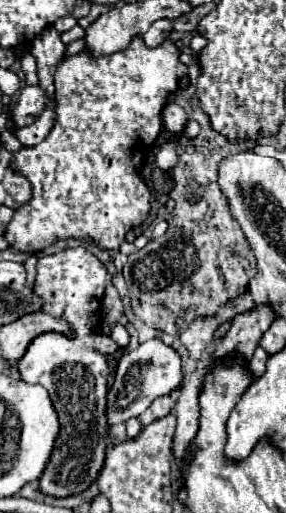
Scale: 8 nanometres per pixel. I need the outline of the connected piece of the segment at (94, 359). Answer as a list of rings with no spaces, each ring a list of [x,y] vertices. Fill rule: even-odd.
[[[67,247],[55,255],[45,255],[37,261],[37,279],[33,291],[41,297],[43,311],[57,319],[65,319],[73,331],[73,337],[55,331],[37,335],[29,343],[25,355],[19,359],[21,379],[25,383],[43,385],[49,391],[51,401],[59,413],[61,433],[55,443],[53,457],[39,479],[39,489],[47,495],[67,497],[73,493],[81,493],[91,483],[95,483],[97,473],[101,471],[105,461],[109,433],[105,419],[109,375],[107,357],[119,349],[109,335],[97,329],[103,313],[103,293],[109,283],[111,273],[85,247]]]

